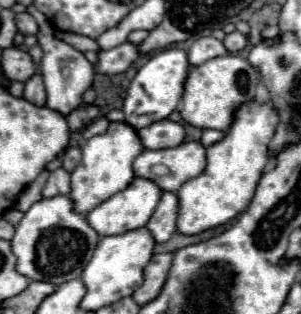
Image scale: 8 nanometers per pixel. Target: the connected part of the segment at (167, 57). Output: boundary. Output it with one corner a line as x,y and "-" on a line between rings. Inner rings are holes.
167,48
157,52
155,56
151,56
135,74
135,78
131,80
129,88
127,88
127,96
123,100
123,114
125,114
125,122
129,126
133,126
135,130
149,126
153,122
165,120
169,118
169,114
177,108
181,94
183,94
183,82
187,78
189,72
189,62
187,62
187,54
179,48

